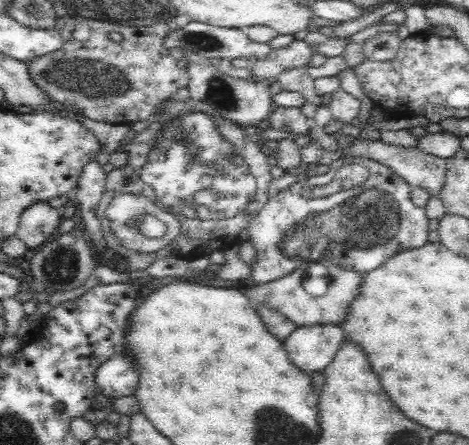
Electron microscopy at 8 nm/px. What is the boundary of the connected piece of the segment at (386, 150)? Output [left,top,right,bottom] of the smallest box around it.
[347,139,446,196]

